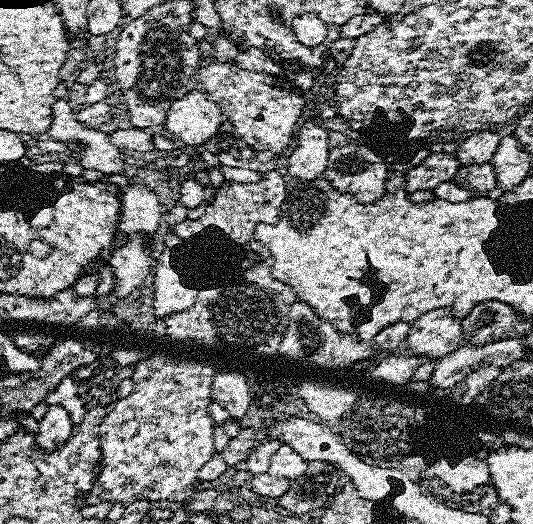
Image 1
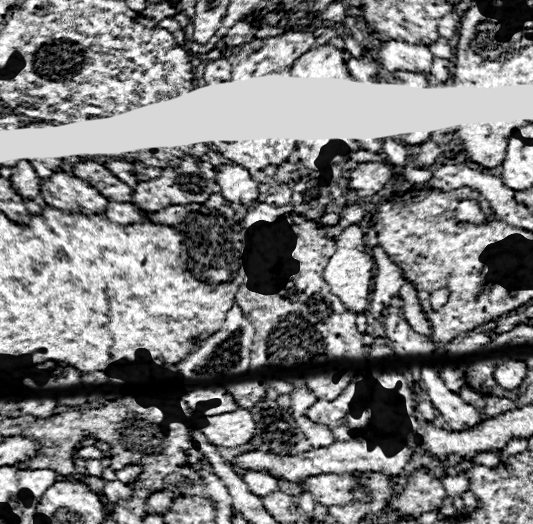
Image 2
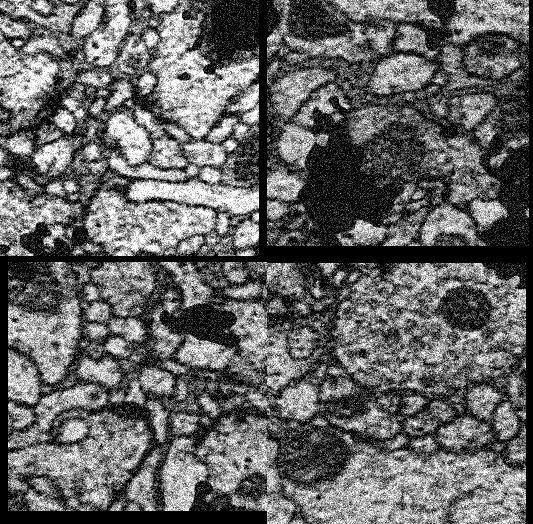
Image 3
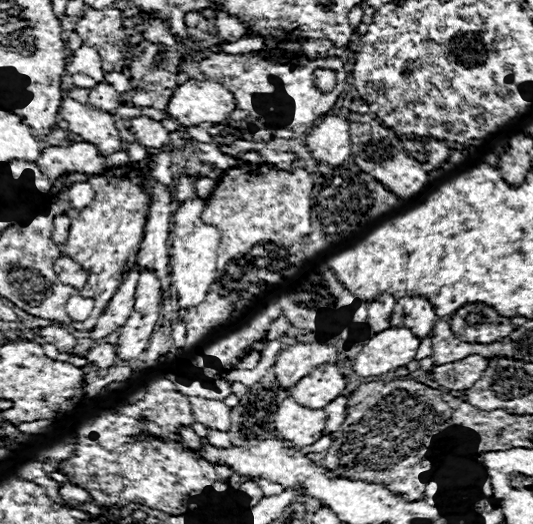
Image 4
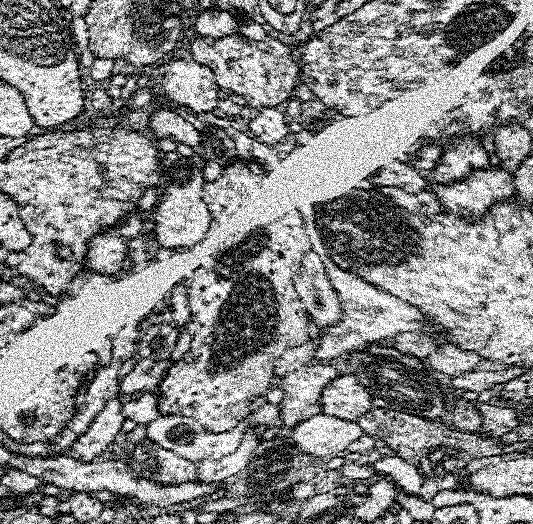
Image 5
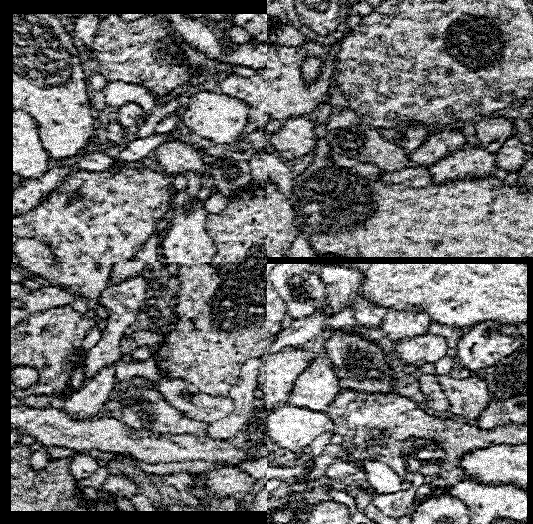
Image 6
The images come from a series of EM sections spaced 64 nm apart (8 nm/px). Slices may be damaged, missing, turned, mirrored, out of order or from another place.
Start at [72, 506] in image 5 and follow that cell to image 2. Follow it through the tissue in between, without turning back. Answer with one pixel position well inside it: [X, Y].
[454, 486]

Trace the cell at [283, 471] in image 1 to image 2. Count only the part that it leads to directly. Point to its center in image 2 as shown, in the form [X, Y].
[259, 483]

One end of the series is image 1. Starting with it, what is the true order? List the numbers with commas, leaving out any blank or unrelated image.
1, 4, 3, 2, 6, 5

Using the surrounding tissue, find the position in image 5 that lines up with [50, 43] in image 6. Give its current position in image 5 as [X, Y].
[49, 25]

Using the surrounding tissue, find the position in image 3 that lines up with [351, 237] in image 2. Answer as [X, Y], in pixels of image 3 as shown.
[182, 444]

